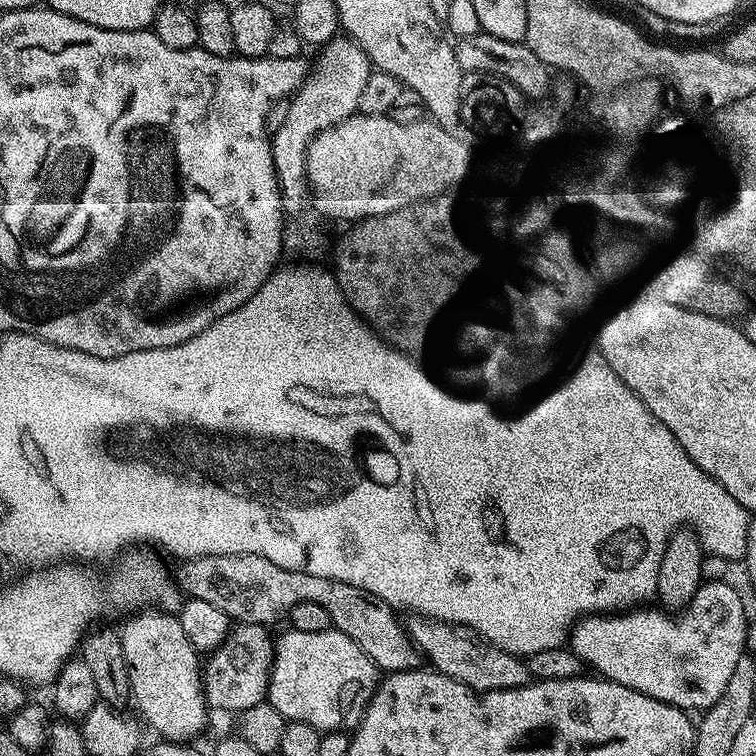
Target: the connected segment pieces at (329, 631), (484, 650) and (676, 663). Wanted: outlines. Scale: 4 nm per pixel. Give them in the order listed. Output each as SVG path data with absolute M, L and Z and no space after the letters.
M327 628L318 634L306 634L302 630L285 630L274 640L272 673L268 683L267 703L282 714L288 722L306 722L314 726L322 734L344 732L355 729L376 693L376 686L382 679L382 673L375 662L354 642L354 638L346 638L346 634L337 632L335 628Z
M413 615L407 621L406 631L409 640L420 649L420 655L428 660L435 671L454 678L475 692L493 692L520 688L529 683L528 665L521 657L510 654L498 646L489 644L472 634L465 634L459 627L443 624L440 620L430 620Z
M721 582L719 584L701 583L700 589L694 594L692 601L686 607L679 609L675 614L668 610L661 610L659 607L648 608L652 606L637 606L631 610L625 610L619 614L593 614L584 617L582 620L576 621L575 628L570 633L570 651L580 659L581 665L593 668L597 677L605 680L613 680L622 686L626 686L630 690L638 690L642 694L646 694L655 700L661 700L667 704L673 704L675 708L685 710L703 710L714 706L714 702L718 702L718 697L722 695L722 690L726 690L726 686L730 682L730 677L734 674L734 666L738 666L738 658L745 655L746 649L746 630L750 619L749 613L744 613L744 600L731 588L731 583Z

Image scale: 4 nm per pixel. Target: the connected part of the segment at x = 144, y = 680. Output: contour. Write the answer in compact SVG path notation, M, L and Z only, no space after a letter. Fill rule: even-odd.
M140 610L118 631L122 642L122 654L128 671L128 691L131 699L136 700L135 711L145 725L148 724L157 732L164 742L192 742L204 728L210 709L204 699L204 682L202 679L202 656L194 646L190 646L190 638L182 631L179 619L173 613L163 610Z

